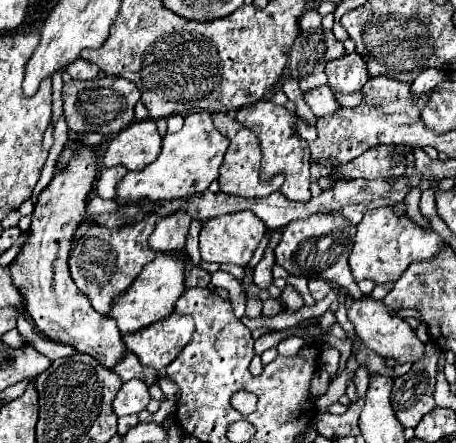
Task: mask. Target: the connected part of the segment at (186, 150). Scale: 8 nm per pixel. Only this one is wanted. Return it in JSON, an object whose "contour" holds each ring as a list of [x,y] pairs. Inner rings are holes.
{"contour":[[[192,113],[184,119],[184,127],[162,139],[162,153],[154,163],[144,167],[142,171],[130,171],[116,185],[114,201],[118,205],[132,205],[142,199],[178,199],[192,193],[206,191],[208,185],[218,179],[218,167],[222,165],[224,153],[229,140],[214,125],[210,113]],[[214,133],[214,135],[212,135]]]}

